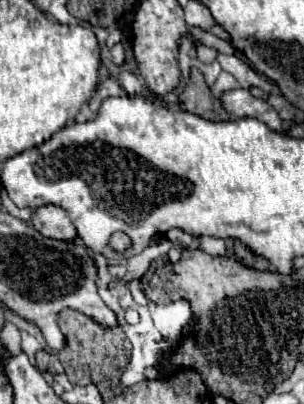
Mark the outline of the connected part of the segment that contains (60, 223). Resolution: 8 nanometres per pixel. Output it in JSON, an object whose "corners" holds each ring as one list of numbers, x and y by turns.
{"corners":[[54,204,40,206,34,210,34,218,30,220,32,220,32,226,46,238,74,240,78,236,66,210,62,210,60,206,54,206]]}

